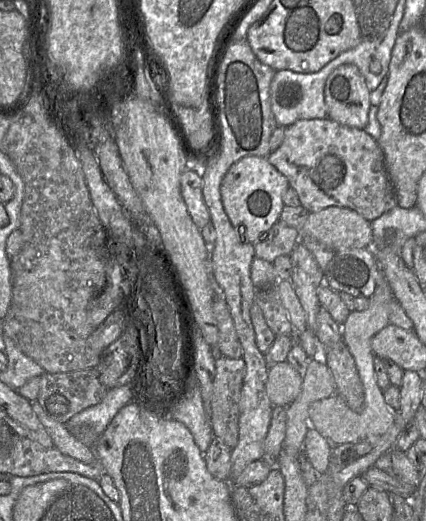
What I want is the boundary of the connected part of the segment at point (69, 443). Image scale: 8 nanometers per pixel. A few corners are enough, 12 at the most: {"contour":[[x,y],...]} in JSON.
{"contour":[[30,401],[39,421],[61,453],[84,463],[96,455],[65,424]]}

